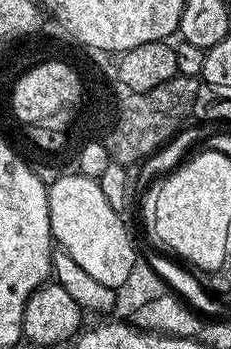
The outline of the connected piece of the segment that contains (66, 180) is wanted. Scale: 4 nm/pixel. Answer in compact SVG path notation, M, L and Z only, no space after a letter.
M80 172L65 174L47 186L49 192L49 219L54 243L65 250L99 284L119 287L131 273L132 266L139 259L133 247L133 238L125 227L126 219L107 204L103 188L96 178L89 178Z

